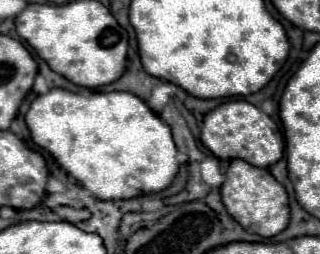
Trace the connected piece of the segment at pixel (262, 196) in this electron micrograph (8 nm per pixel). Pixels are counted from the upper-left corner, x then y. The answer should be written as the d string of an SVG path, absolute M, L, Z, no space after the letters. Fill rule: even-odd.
M232 160L226 170L226 180L222 184L222 202L234 220L238 220L246 230L256 232L264 238L276 236L288 226L288 194L284 186L276 182L268 168L256 168L248 162Z

